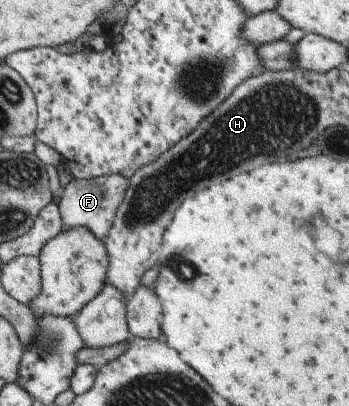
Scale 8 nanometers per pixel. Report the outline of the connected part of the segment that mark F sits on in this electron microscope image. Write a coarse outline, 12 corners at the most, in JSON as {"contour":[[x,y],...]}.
{"contour":[[72,178],[58,203],[64,226],[111,234],[131,178]]}

